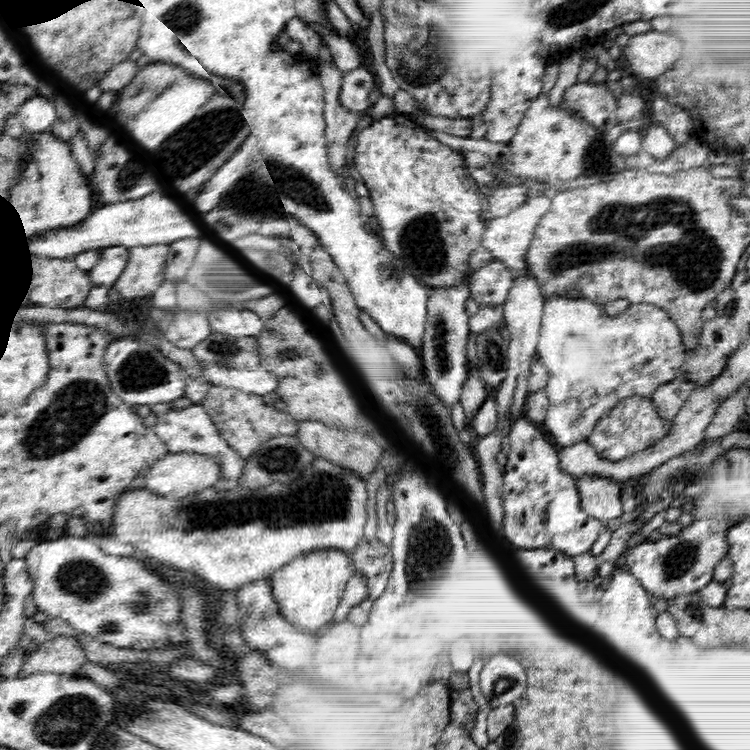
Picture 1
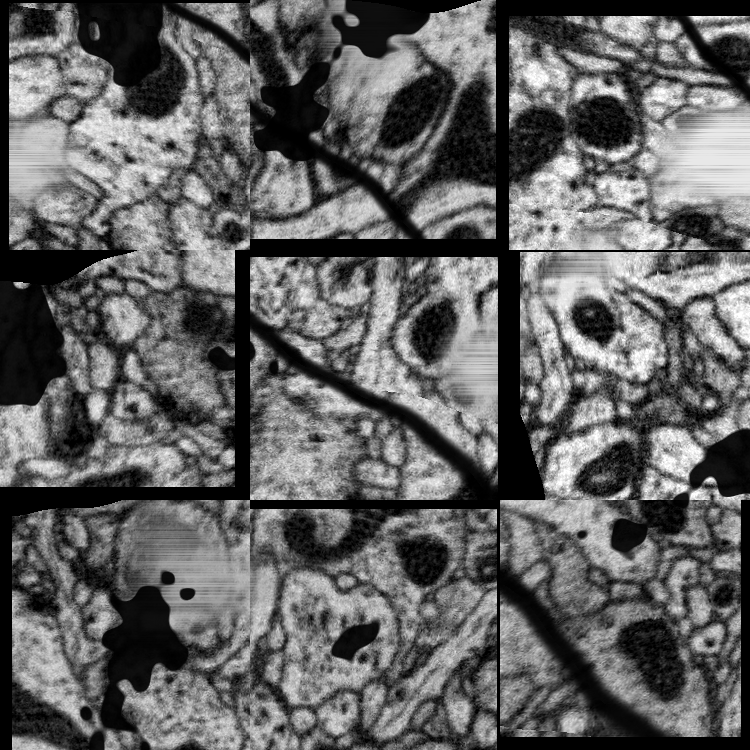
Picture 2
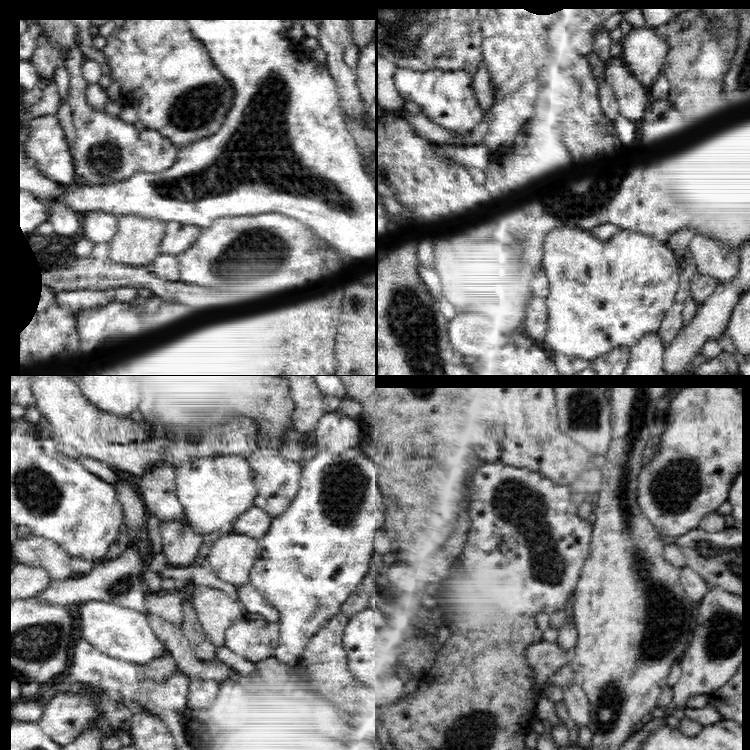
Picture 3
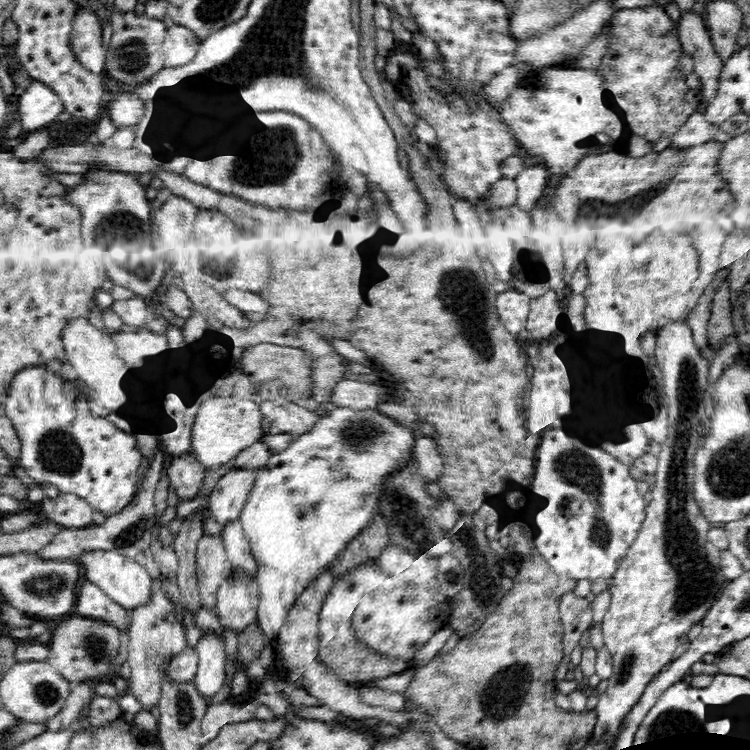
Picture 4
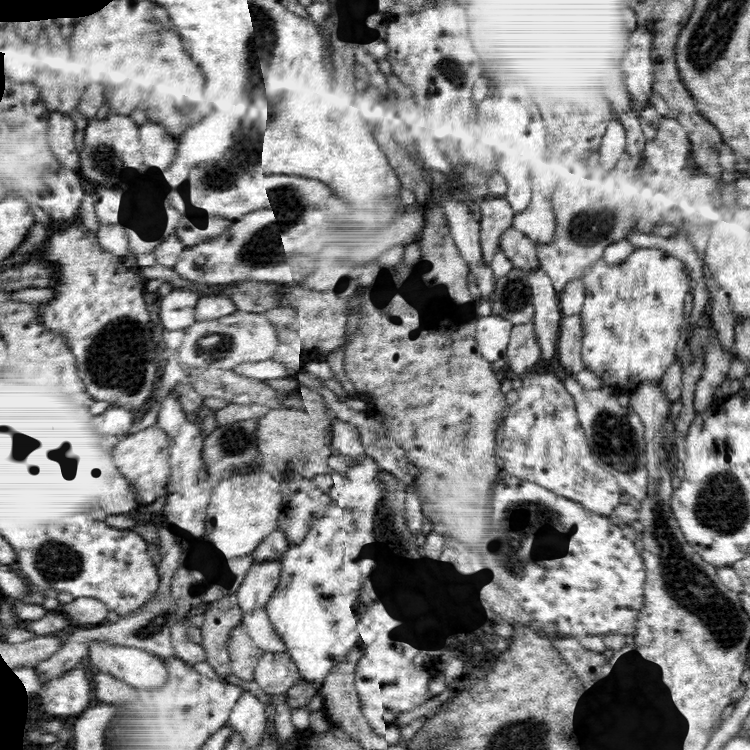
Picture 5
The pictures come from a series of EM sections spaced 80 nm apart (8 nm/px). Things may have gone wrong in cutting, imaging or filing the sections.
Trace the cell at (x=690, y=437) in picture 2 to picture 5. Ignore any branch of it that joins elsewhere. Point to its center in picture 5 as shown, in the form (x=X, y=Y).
(x=136, y=667)

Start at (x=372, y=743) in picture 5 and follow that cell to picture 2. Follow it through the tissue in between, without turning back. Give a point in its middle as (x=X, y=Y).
(x=141, y=242)

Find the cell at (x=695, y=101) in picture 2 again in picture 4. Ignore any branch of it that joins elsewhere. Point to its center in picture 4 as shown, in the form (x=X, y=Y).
(x=211, y=227)

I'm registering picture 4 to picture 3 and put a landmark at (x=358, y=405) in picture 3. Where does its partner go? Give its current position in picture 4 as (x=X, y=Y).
(x=394, y=373)

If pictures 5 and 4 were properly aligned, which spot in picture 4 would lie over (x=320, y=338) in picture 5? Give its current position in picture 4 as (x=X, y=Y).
(x=325, y=307)

